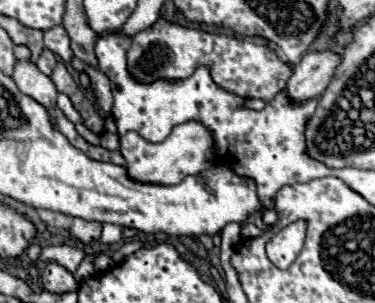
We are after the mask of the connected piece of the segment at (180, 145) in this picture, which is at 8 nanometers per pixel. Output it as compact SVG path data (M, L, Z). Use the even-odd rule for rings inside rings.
M190 120L184 124L174 126L170 136L164 142L148 142L136 132L126 132L120 136L120 152L126 158L126 168L130 178L138 182L152 182L152 184L178 184L190 174L202 174L216 162L216 144L212 132L198 120Z

